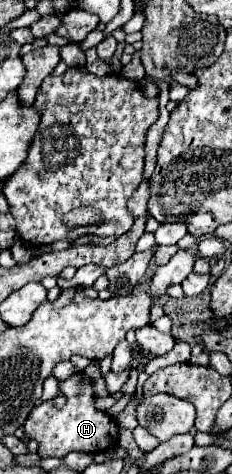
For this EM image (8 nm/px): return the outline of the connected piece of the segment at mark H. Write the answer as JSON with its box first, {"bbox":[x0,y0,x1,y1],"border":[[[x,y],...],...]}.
{"bbox":[25,374,119,458],"border":[[[71,374],[69,378],[59,382],[59,394],[67,396],[67,404],[57,408],[53,400],[41,402],[25,420],[25,434],[39,442],[41,458],[63,458],[69,452],[107,452],[109,446],[113,448],[119,438],[119,428],[115,418],[95,408],[95,392],[93,380],[85,374]]]}

